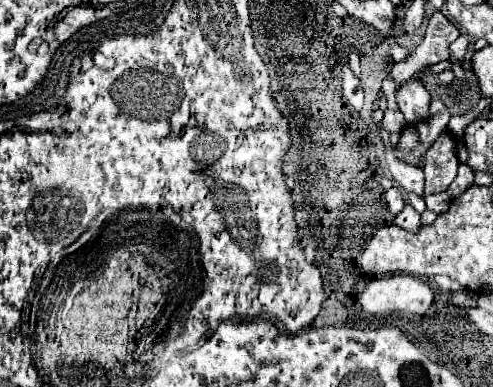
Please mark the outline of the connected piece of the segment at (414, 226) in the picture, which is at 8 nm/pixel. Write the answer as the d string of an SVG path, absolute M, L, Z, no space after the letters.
M406 205L404 209L402 209L402 213L398 213L398 217L396 217L396 221L394 221L398 227L402 227L402 229L406 229L406 231L410 231L410 233L418 233L420 231L420 227L422 227L422 221L420 221L420 213L416 213L414 211L414 207L410 207L410 205Z

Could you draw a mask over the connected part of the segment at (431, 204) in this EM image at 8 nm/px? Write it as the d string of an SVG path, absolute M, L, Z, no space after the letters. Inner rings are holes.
M442 192L425 196L425 203L427 209L440 215L448 210L451 199L446 192Z

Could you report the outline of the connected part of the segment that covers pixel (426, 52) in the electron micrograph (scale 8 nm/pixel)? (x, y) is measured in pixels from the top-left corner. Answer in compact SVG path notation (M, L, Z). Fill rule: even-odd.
M436 11L428 21L424 41L410 53L410 57L404 63L394 65L392 77L398 83L406 83L424 67L430 67L440 61L448 61L448 45L456 41L458 35L460 31L456 29L456 25L452 25L446 15Z

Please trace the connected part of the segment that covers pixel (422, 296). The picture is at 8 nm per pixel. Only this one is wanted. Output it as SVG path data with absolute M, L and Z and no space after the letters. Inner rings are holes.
M392 275L374 279L360 297L364 311L376 315L384 311L426 313L434 301L434 291L428 281L412 275Z

